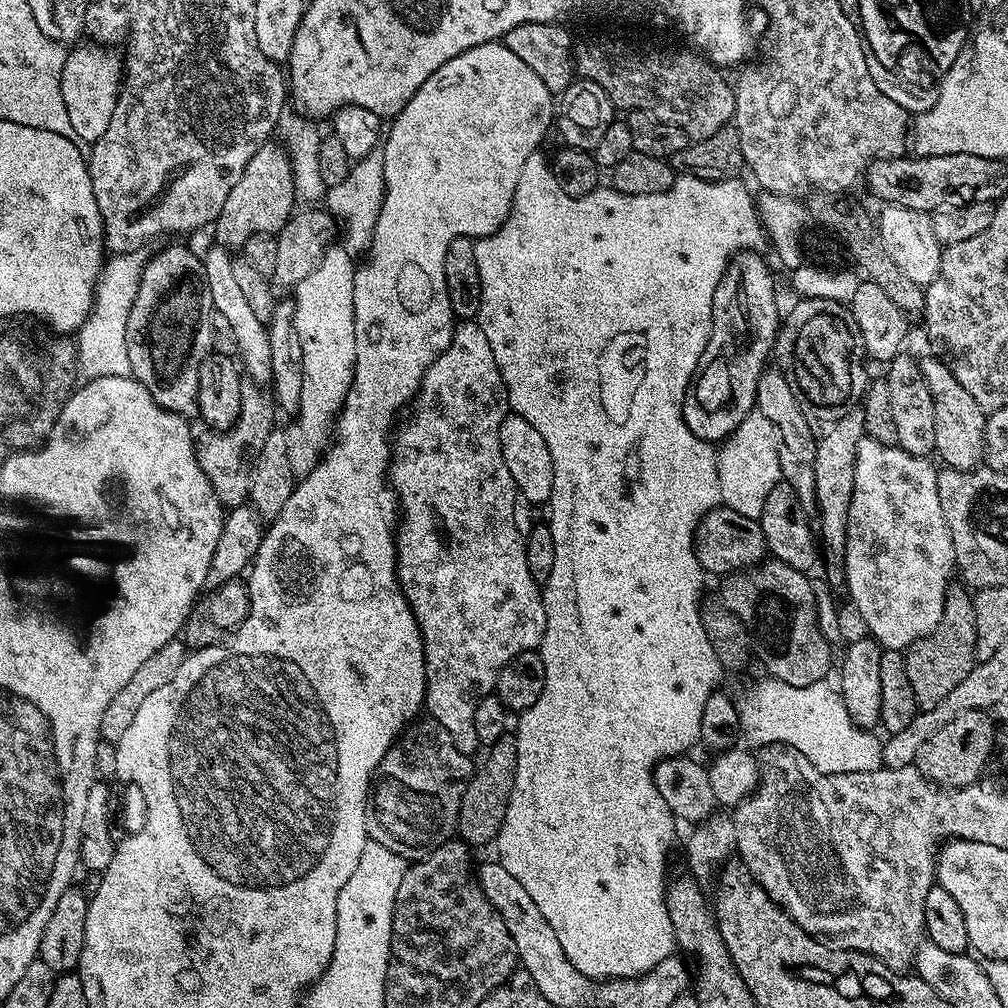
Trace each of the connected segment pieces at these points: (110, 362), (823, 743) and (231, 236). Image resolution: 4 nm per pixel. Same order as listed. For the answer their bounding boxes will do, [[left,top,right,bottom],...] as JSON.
[[75,250,149,378],[739,678,884,774],[214,142,298,250]]

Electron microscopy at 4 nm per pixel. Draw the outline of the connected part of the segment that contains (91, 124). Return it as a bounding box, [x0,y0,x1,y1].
[60,43,122,146]

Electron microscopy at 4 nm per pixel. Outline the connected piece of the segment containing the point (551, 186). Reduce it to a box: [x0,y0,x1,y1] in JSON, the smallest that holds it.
[475,150,766,982]

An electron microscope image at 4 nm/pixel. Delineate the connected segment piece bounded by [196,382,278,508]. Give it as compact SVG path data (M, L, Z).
M243 383L242 406L234 426L223 430L210 430L196 440L196 457L203 473L210 478L215 493L226 508L241 507L247 500L252 481L252 465L266 444L266 439L276 430L274 418L278 416L275 399L259 385Z

